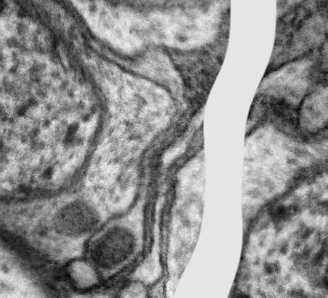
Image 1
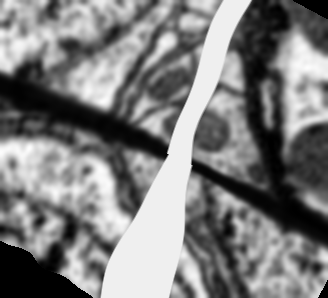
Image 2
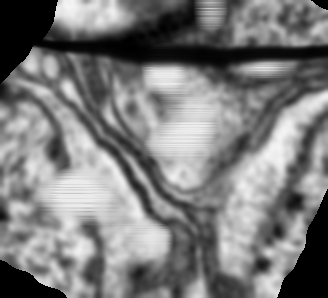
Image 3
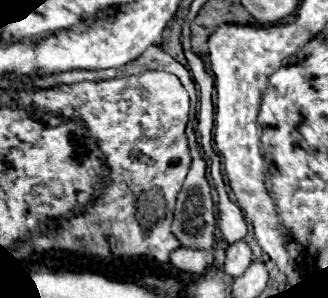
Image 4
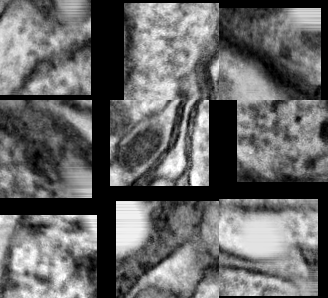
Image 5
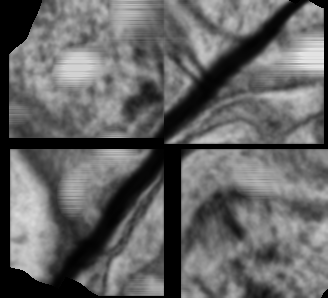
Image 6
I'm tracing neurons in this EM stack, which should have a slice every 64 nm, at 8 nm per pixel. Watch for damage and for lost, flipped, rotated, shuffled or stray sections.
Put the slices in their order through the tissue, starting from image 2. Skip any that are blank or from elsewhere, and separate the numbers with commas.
2, 3, 4, 6, 5, 1

